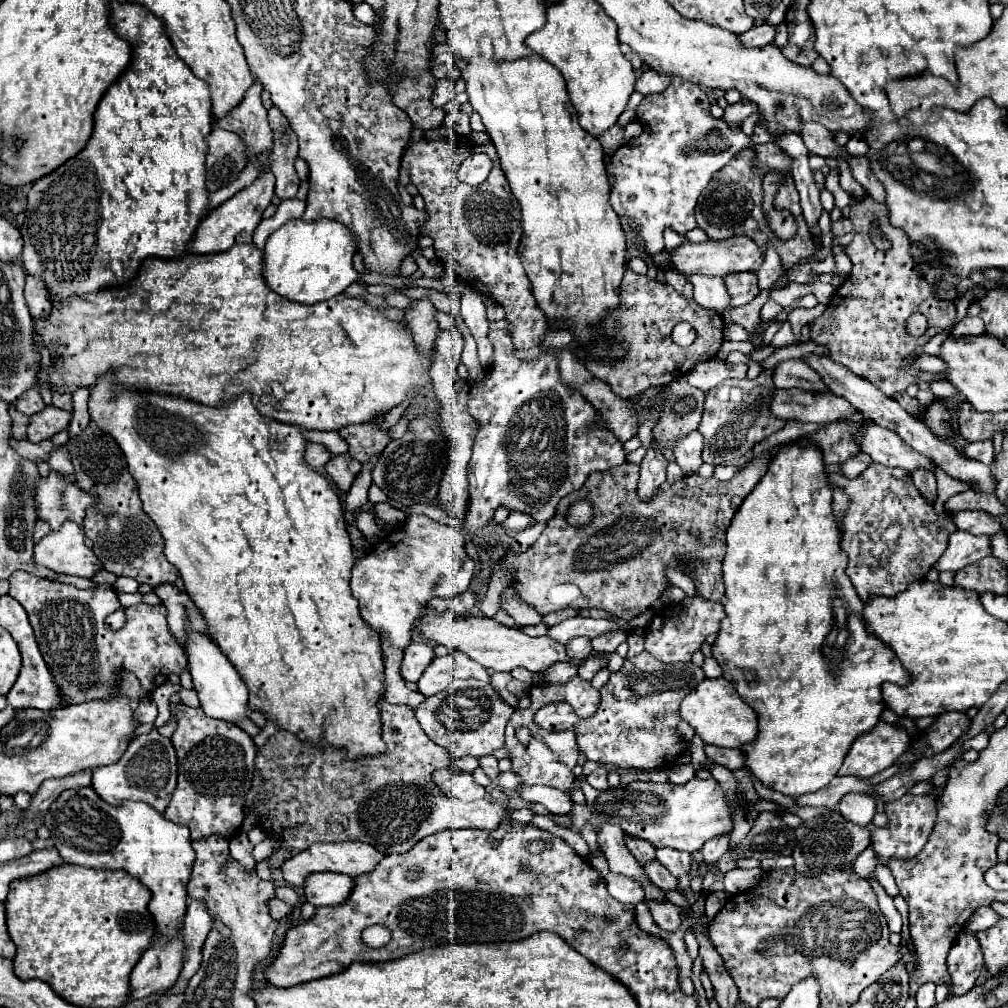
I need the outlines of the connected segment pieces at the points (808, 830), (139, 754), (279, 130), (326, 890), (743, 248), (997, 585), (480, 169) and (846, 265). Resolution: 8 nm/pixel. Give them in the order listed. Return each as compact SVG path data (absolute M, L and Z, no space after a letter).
M831 810L829 814L817 816L813 820L805 820L799 828L795 828L795 848L793 848L793 860L797 874L803 876L819 876L819 874L831 874L839 872L843 864L853 864L855 858L871 844L871 832L863 826L853 824L851 820L845 820L841 812Z
M157 730L139 736L129 744L125 754L117 764L93 770L91 788L111 806L123 804L125 800L137 800L153 806L157 812L165 812L171 794L177 786L177 758L169 738L161 736Z
M273 106L269 110L269 124L275 134L275 148L271 154L271 172L275 176L275 194L281 200L295 198L297 188L299 188L299 176L293 166L293 162L297 158L297 136L277 106Z
M335 872L309 874L303 884L303 894L313 906L335 906L349 898L353 890L353 878Z
M733 236L733 240L709 240L703 244L685 242L679 248L669 250L669 262L667 264L653 264L657 270L665 270L671 266L683 276L691 274L705 274L705 276L727 276L731 272L755 272L759 264L763 262L763 252L753 244L753 240L745 240L745 236Z
M985 556L977 564L971 564L969 568L963 568L961 572L957 572L955 586L973 590L977 594L983 594L983 592L1005 594L1007 592L1005 568L1001 568L1001 564L993 560L993 556Z
M473 154L463 160L457 178L469 186L479 186L491 172L491 160L487 154Z
M841 252L834 258L839 274L843 277L848 277L852 270L852 263L849 260L849 257L845 254L845 252Z

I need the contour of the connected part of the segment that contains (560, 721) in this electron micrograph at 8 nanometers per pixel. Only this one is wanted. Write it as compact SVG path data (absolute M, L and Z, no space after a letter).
M641 652L633 660L627 660L617 674L611 674L609 682L599 690L601 708L597 710L597 716L578 718L568 703L557 702L543 706L535 720L545 730L577 728L577 744L587 760L613 762L619 768L665 770L671 768L687 750L685 740L681 740L675 730L681 722L677 708L703 678L703 670L693 662L661 664L657 658Z

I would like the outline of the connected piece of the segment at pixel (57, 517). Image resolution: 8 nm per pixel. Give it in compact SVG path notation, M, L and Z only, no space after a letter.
M51 472L49 478L39 478L35 502L39 520L49 522L51 530L61 528L65 520L82 526L85 508L95 504L93 496L83 492L77 484L69 484L55 472Z

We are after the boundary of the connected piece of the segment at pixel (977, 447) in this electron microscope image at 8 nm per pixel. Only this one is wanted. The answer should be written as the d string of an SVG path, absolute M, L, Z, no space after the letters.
M979 440L979 442L967 444L965 456L979 460L983 464L991 464L993 462L993 440Z

